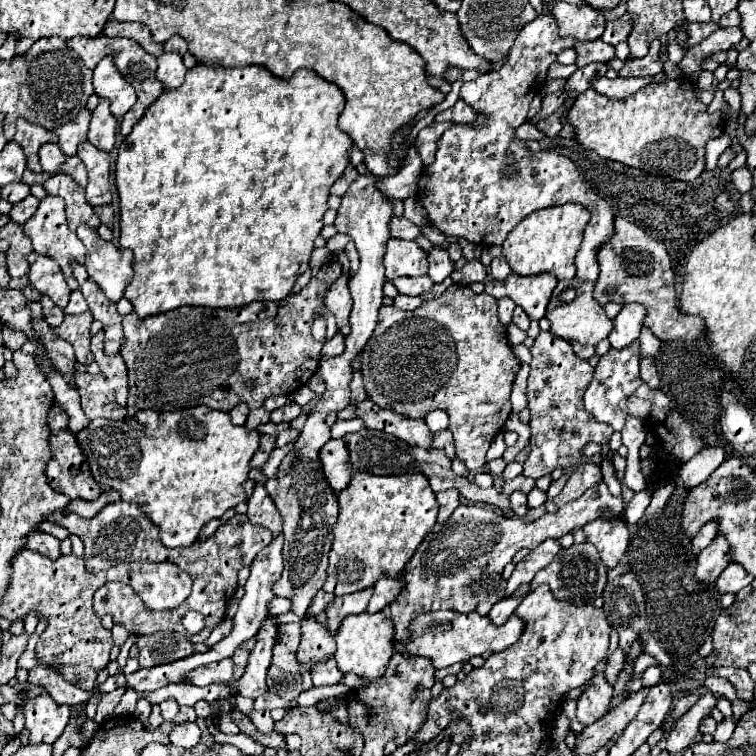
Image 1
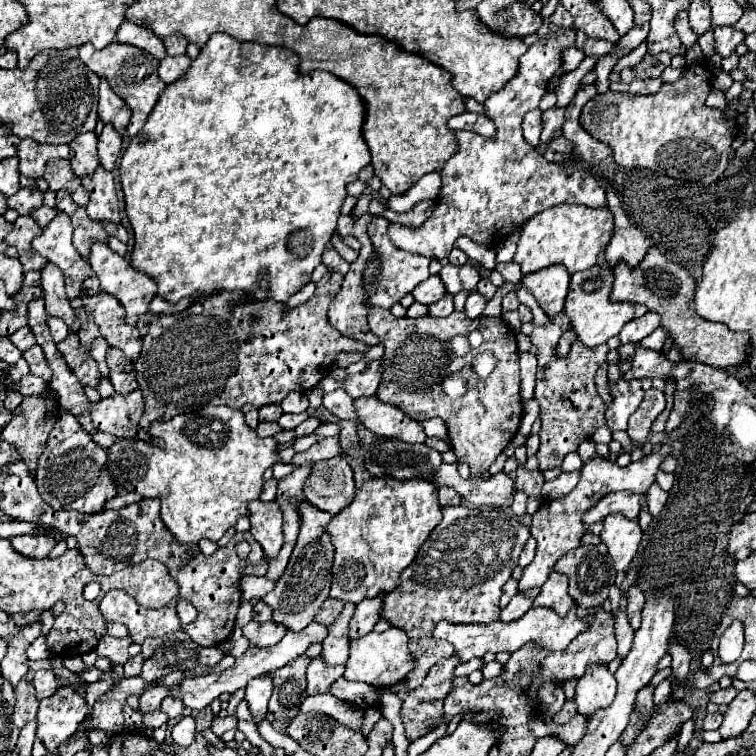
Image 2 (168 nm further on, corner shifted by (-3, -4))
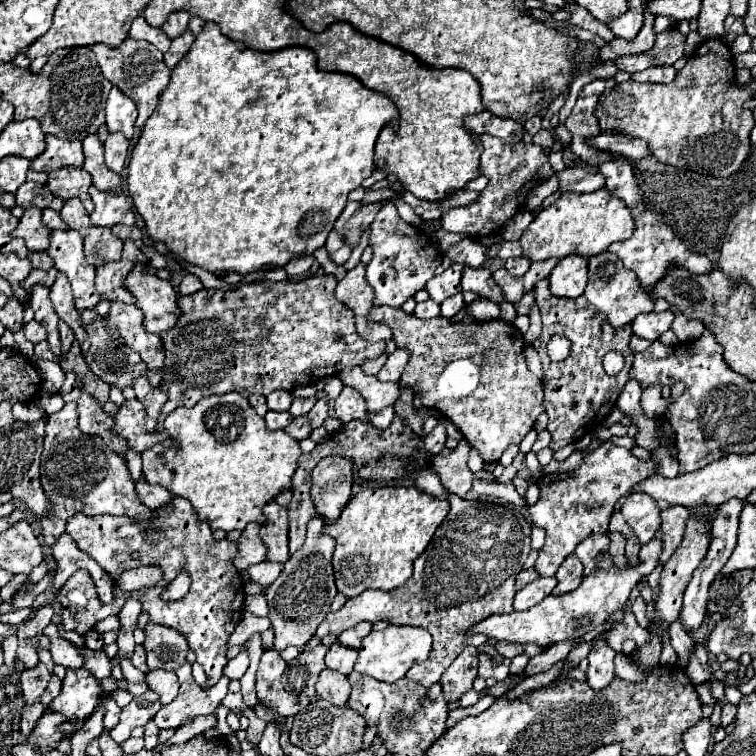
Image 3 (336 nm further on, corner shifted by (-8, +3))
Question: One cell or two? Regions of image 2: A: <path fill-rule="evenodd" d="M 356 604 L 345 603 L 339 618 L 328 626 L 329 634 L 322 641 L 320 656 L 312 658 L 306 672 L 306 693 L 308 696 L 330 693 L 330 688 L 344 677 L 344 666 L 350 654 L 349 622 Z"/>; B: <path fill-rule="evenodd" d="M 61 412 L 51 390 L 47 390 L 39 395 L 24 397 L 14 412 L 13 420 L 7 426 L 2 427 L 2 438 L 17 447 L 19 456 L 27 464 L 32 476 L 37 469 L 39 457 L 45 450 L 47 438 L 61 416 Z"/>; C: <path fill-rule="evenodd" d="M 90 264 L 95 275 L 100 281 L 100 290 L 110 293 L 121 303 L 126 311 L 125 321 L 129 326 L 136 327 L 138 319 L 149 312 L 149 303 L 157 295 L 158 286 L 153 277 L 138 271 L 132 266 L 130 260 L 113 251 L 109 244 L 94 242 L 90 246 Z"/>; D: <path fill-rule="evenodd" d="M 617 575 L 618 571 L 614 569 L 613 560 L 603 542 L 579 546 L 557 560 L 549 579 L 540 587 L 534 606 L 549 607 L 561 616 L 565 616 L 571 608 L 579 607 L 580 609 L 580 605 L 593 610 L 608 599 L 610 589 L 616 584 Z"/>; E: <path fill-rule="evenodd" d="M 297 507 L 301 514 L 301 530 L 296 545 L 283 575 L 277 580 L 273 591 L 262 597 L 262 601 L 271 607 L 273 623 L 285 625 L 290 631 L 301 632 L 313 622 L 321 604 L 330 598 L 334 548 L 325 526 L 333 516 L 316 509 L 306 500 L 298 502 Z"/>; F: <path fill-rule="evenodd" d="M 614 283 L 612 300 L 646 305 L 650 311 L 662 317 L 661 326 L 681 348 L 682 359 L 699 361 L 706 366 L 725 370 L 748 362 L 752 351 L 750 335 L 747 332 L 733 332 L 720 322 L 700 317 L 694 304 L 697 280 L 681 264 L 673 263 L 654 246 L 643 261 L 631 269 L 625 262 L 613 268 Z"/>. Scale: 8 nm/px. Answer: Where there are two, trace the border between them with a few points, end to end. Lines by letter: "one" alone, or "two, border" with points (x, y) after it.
A: two, border (319, 656), (328, 664), (340, 664), (343, 666)
B: one
C: one
D: two, border (553, 570), (557, 570), (566, 576), (568, 594), (577, 606)
E: one
F: one

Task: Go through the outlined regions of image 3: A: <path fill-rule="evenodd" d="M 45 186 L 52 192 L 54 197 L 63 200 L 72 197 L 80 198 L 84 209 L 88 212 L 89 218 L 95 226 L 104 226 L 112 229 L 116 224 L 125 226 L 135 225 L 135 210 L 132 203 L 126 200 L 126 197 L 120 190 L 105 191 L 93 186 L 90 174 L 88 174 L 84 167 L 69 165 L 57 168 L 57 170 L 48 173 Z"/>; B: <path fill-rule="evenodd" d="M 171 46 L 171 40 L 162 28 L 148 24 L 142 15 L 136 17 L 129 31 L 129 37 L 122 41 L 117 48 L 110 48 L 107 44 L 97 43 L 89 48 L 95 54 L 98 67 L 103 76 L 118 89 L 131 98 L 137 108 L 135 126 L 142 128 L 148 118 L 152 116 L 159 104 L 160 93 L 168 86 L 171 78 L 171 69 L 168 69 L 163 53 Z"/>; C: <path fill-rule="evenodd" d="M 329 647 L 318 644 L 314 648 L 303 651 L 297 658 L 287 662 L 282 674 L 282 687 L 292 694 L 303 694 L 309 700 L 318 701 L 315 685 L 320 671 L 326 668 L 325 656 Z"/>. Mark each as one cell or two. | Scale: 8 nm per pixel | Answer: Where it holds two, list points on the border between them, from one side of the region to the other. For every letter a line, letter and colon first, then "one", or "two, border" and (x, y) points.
A: two, border (91, 184), (88, 193), (93, 203), (93, 209), (89, 214)
B: two, border (129, 37), (150, 41), (162, 53)
C: one

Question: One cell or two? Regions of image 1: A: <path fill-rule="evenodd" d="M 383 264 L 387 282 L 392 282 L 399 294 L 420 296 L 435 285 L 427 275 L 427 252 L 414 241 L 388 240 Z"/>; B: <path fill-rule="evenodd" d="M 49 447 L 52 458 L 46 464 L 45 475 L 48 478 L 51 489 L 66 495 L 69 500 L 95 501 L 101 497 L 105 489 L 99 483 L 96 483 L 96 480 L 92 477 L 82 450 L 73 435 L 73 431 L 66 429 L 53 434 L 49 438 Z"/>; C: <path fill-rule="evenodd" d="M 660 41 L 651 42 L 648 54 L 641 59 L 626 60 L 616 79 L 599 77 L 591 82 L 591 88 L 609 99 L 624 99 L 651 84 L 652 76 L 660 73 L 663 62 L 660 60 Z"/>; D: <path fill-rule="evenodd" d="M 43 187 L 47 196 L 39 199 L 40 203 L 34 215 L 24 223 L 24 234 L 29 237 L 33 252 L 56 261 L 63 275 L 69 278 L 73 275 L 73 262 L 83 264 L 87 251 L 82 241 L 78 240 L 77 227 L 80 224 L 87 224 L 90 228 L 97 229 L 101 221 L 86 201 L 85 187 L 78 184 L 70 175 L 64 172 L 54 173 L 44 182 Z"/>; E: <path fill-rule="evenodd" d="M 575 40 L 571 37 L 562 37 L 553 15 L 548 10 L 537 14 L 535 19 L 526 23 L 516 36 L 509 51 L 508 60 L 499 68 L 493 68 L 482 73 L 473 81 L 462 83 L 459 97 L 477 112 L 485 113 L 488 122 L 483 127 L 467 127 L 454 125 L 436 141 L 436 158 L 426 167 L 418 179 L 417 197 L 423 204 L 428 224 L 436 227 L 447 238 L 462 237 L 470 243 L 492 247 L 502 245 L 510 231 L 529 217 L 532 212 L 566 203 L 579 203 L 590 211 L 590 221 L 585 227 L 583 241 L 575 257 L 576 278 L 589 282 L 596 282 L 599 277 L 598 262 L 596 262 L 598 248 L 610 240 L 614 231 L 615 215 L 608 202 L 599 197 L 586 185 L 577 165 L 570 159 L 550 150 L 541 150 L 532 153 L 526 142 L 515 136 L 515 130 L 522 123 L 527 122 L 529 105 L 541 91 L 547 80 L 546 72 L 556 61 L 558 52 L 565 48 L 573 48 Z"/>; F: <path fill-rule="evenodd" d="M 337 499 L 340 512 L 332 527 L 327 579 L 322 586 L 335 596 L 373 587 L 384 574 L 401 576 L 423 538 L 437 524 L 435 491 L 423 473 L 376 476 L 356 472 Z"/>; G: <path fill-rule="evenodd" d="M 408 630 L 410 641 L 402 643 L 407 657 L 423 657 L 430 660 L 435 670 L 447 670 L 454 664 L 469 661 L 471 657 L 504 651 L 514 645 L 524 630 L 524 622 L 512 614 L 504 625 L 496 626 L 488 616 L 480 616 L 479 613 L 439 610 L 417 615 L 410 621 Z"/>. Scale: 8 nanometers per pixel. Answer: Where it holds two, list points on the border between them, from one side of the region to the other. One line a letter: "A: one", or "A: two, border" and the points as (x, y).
A: two, border (426, 274), (419, 276), (397, 276), (390, 281)
B: one
C: two, border (651, 76), (635, 77), (619, 77)
D: two, border (47, 195), (57, 195), (62, 199), (67, 225), (75, 232)
E: one
F: one
G: one

